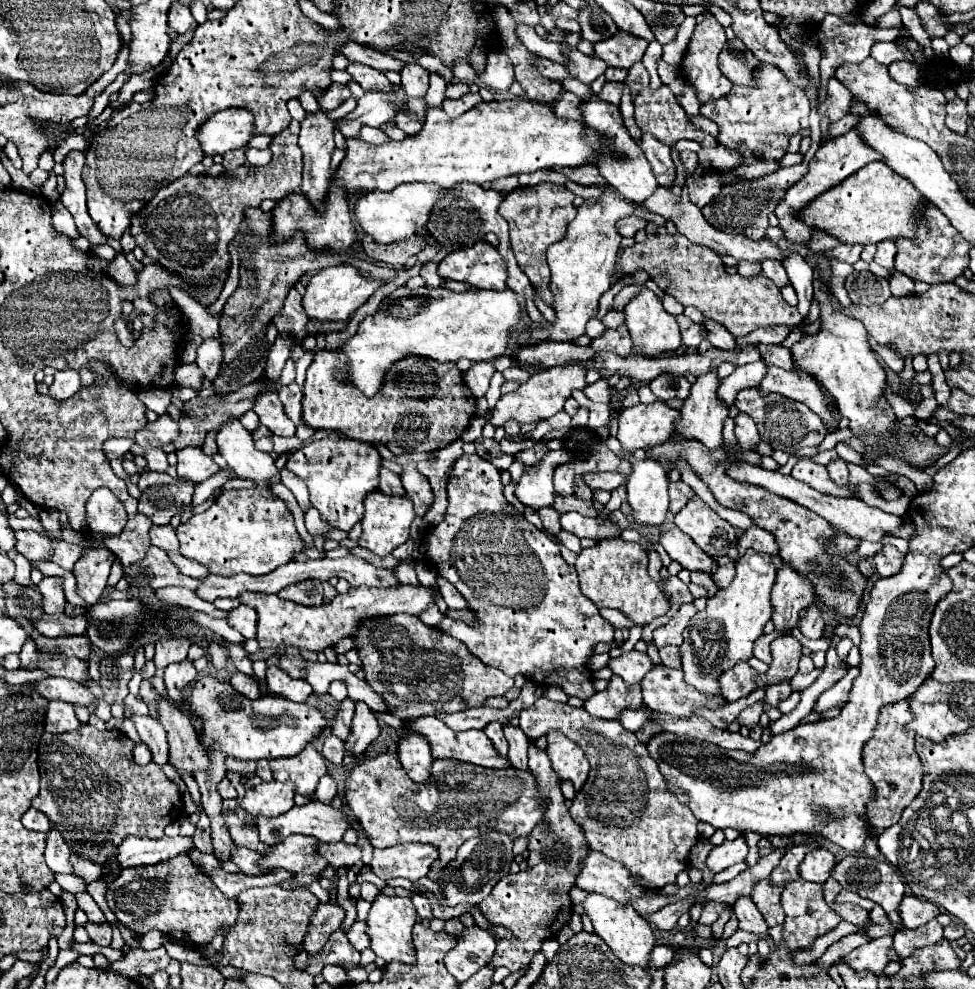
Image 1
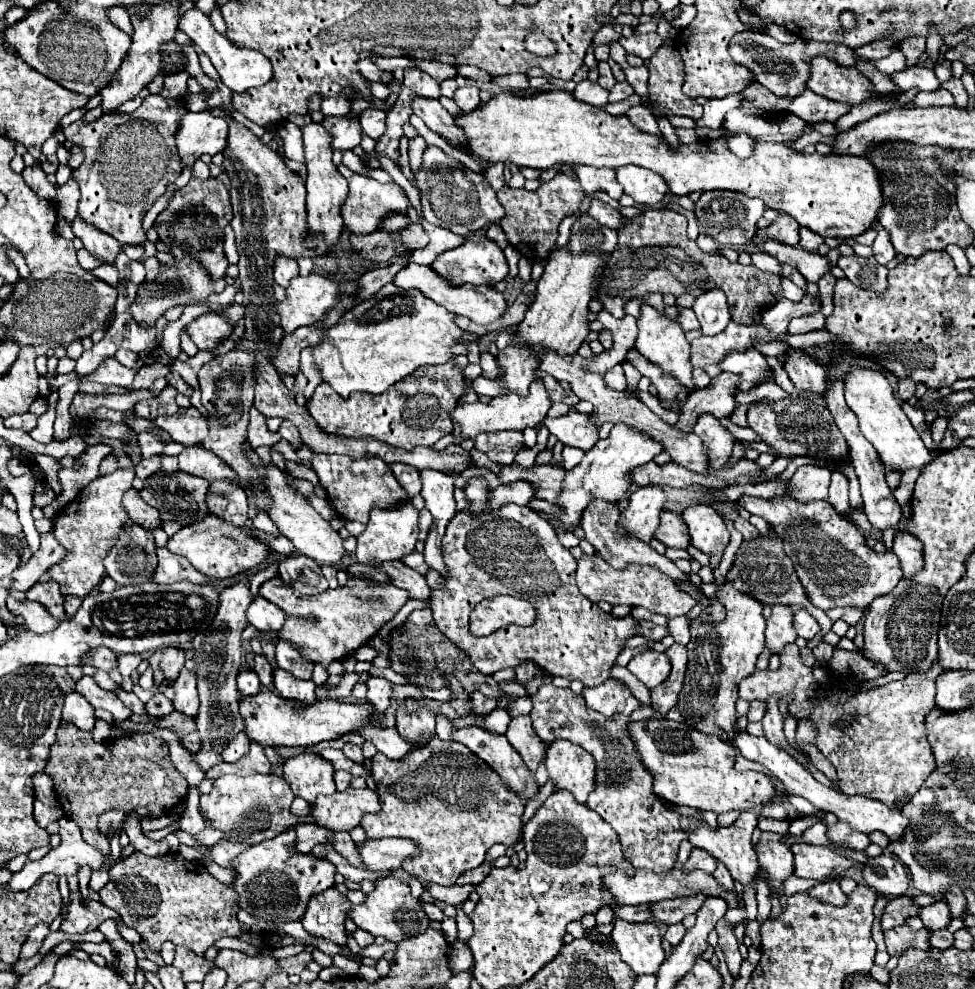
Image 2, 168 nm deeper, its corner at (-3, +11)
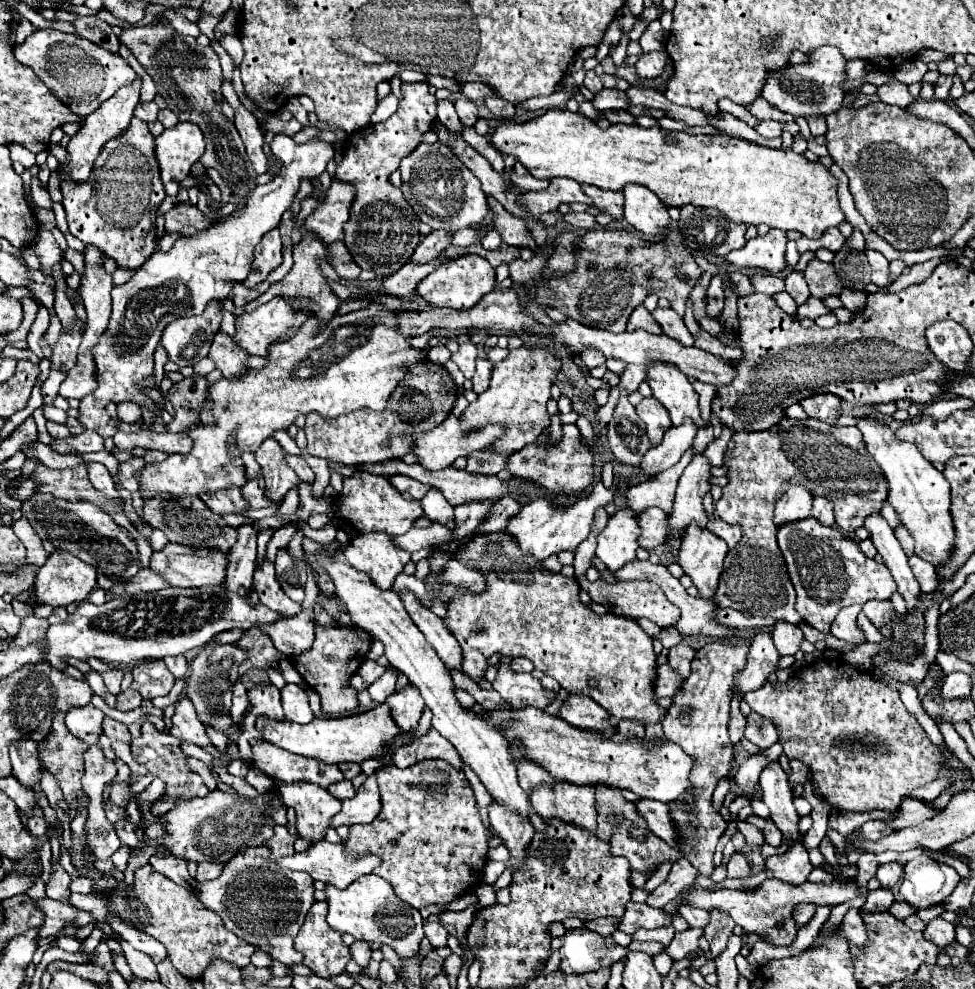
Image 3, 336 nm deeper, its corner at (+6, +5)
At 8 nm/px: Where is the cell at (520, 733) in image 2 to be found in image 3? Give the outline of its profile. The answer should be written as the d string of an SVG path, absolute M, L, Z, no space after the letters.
M518 758L516 762L516 770L518 770L518 782L522 786L522 790L532 790L538 784L552 784L550 774L536 766L536 762L528 762L528 758Z

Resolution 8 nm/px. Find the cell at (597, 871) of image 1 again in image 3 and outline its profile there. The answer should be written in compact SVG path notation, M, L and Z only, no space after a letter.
M770 878L770 880L764 880L764 884L760 884L754 890L714 890L714 892L710 892L708 888L690 888L690 890L680 894L680 898L682 898L680 904L704 908L704 910L714 910L714 908L724 910L746 932L756 932L760 936L766 936L766 938L770 938L770 942L774 946L790 946L799 928L792 917L792 911L796 904L812 902L816 906L824 906L824 904L826 906L836 906L836 904L852 900L856 896L858 896L856 882L838 884L838 880L834 880L832 886L812 884L812 882L804 882L800 886L788 886L786 882Z

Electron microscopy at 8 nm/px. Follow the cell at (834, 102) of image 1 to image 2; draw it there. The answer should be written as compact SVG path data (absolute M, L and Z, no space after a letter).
M807 90L801 96L797 96L787 110L803 118L805 122L823 122L823 120L837 122L837 118L847 114L849 108L851 108L849 104L837 104L833 100L825 100L823 96Z

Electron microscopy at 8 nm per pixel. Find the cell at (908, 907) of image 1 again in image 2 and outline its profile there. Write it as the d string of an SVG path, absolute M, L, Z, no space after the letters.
M939 900L939 902L931 904L931 906L921 908L921 914L919 916L921 916L925 928L929 928L931 932L943 930L951 922L951 912L949 912L949 906L947 906L945 900Z

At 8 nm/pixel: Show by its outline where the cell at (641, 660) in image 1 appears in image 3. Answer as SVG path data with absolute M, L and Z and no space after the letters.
M658 664L656 682L654 682L654 694L672 698L680 690L680 686L682 686L682 682L678 680L678 674L668 664Z

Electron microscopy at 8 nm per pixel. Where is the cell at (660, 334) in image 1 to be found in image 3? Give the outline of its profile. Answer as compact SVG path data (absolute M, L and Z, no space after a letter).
M648 362L646 382L666 410L670 412L672 424L678 426L682 418L692 418L698 426L704 426L698 410L698 394L692 388L692 382L672 364L664 362Z

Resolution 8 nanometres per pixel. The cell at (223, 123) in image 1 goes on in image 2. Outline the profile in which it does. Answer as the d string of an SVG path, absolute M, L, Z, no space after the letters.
M187 112L175 134L177 156L183 168L193 166L193 162L201 154L219 154L225 148L227 138L227 122L223 118L215 118L211 112Z

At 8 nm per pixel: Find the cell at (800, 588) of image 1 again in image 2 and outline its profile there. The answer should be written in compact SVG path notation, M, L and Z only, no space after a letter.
M775 604L773 612L767 620L767 630L765 630L765 646L769 648L771 654L781 654L785 644L795 642L797 634L793 632L793 610L785 608L783 604Z

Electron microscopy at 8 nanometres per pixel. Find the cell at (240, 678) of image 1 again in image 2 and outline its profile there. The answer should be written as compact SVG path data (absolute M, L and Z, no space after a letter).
M245 670L237 676L237 686L243 696L255 696L261 692L261 682L253 670Z

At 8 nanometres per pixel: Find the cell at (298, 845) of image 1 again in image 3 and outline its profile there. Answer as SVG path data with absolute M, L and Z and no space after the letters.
M254 846L236 854L216 880L200 882L196 896L204 906L220 914L230 932L272 954L274 960L292 966L304 960L302 954L294 950L292 938L298 934L306 912L314 904L314 890L310 874L282 870L270 860L268 846Z

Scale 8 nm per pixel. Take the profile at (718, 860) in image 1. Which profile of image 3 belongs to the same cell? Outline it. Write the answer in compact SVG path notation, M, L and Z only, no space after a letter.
M680 858L672 864L672 870L668 874L668 880L664 884L660 884L656 890L652 890L652 894L648 896L646 904L654 906L654 908L664 908L670 900L674 900L686 886L692 886L694 880L698 876L698 870L686 860Z

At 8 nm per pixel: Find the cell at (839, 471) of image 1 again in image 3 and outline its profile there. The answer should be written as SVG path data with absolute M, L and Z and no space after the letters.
M814 498L812 516L814 516L818 522L822 522L824 526L832 526L832 524L834 524L832 502L828 502L828 498Z

